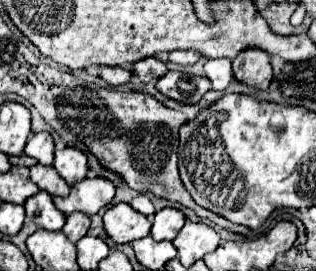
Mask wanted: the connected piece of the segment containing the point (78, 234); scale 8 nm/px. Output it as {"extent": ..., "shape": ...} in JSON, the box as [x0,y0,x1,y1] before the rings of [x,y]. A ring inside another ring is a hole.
{"extent":[62,212,90,242],"shape":[[[72,212],[66,218],[62,232],[68,236],[70,242],[78,242],[82,236],[88,234],[88,228],[90,228],[90,216],[86,216],[84,212]]]}

